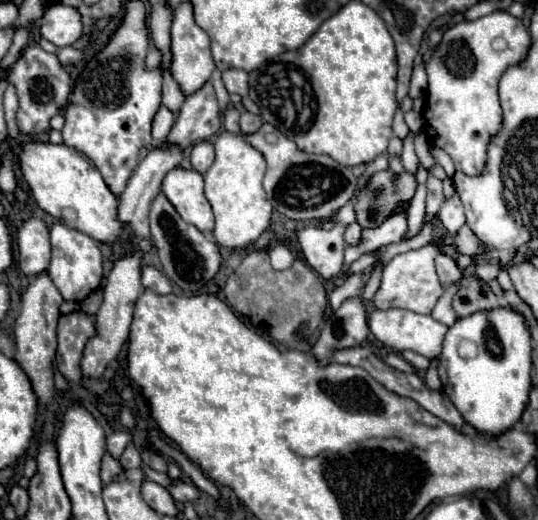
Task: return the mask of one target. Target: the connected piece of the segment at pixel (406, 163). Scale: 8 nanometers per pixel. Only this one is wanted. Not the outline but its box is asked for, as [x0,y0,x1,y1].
[401,131,419,173]

